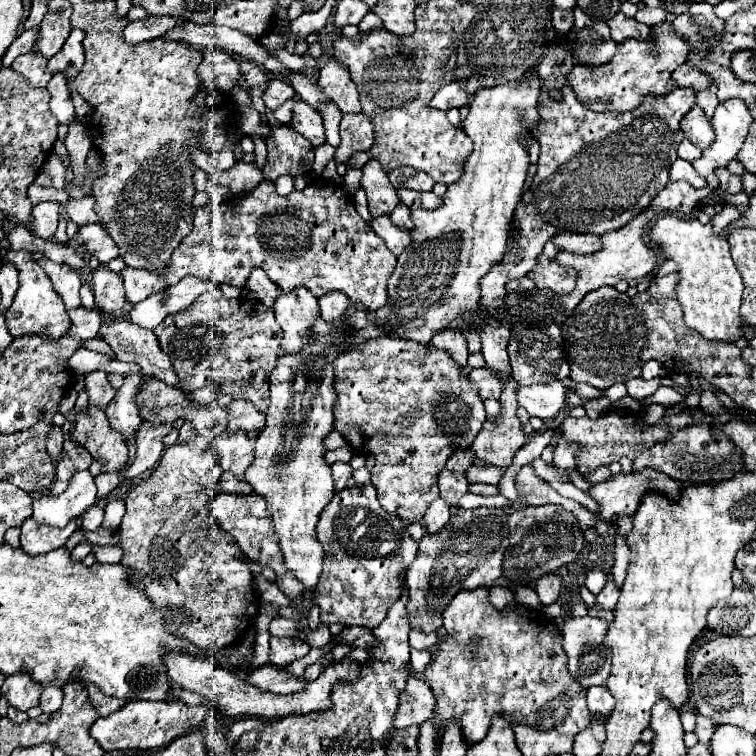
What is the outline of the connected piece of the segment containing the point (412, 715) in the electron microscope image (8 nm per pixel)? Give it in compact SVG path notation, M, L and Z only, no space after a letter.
M412 676L400 694L398 720L394 720L394 726L408 728L412 724L422 724L424 720L434 716L434 708L436 708L436 696L432 688L424 680Z

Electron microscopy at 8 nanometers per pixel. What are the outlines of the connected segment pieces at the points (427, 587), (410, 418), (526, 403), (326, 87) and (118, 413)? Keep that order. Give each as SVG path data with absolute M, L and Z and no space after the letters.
M502 508L462 510L450 518L442 532L424 534L416 560L406 570L410 598L406 612L410 628L418 632L436 632L442 628L442 612L454 598L454 592L490 586L500 578L502 556L508 540L508 514Z
M378 336L366 344L360 344L356 346L352 352L346 352L346 354L340 354L336 360L334 360L334 384L332 384L334 392L336 392L336 404L334 404L334 428L344 436L344 440L354 448L354 450L362 450L370 456L374 456L376 464L372 468L372 484L376 486L378 490L378 500L382 504L382 508L390 514L396 514L400 518L406 518L410 522L418 522L422 518L422 514L428 510L428 506L432 504L432 500L438 498L438 486L436 486L436 478L438 478L438 472L444 468L446 460L456 454L458 450L466 450L476 434L482 430L482 424L486 422L486 410L484 410L484 404L482 404L482 398L478 396L478 392L474 390L474 386L468 382L468 378L462 374L462 368L444 352L444 350L438 350L434 348L432 344L428 346L422 346L418 342L412 342L412 340L404 340L404 338L398 338L398 336Z
M562 382L518 386L516 394L518 394L518 404L526 408L530 416L550 420L564 408L566 386Z
M330 56L318 74L318 86L326 98L334 100L342 112L358 112L360 100L356 84L350 78L346 66L342 66L334 56Z
M142 372L126 374L122 388L116 390L116 396L106 406L106 416L108 416L110 424L112 424L112 428L120 430L126 440L142 424L140 408L136 404L136 398L138 398L140 388L142 388L142 378L144 378Z

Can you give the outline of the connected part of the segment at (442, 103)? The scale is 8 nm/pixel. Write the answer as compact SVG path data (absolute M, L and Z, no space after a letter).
M468 80L448 84L442 94L434 96L434 106L442 108L442 110L450 110L450 108L456 108L456 106L470 104L472 96L466 92L466 84L468 84Z

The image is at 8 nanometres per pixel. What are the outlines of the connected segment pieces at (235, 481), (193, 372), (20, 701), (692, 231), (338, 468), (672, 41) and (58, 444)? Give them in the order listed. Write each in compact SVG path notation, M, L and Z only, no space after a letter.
M224 472L221 475L220 482L218 484L219 492L236 493L243 481L243 477L236 477L230 472Z
M206 292L186 310L166 316L166 320L154 328L154 334L162 352L170 356L178 376L178 390L190 394L204 386L218 386L222 394L228 394L234 400L248 400L266 416L270 398L268 376L278 360L282 328L274 320L272 308L256 298L240 298Z
M20 670L4 680L2 694L6 696L6 700L12 708L26 712L32 706L38 706L40 684L32 680L28 670Z
M666 214L654 222L648 230L650 242L662 250L666 260L674 260L678 266L678 284L674 288L676 298L684 310L684 322L688 328L700 332L706 340L734 342L742 336L740 330L740 298L742 278L732 262L728 240L712 234L712 224L700 224L698 220L678 218Z
M346 462L332 464L332 476L334 476L334 482L336 482L336 484L334 484L334 486L336 486L336 492L344 490L348 478L352 476L352 468L350 468L350 464L346 464Z
M662 22L654 26L654 36L658 42L658 56L652 56L648 42L646 44L634 44L634 40L628 40L626 44L620 44L616 56L602 68L586 68L586 66L574 66L572 72L566 76L568 84L572 86L578 102L584 108L590 108L594 112L630 112L638 108L638 104L644 102L646 96L666 96L666 88L674 88L670 84L670 76L674 68L678 68L686 56L690 54L690 48L686 46L684 38L672 32L670 22Z
M52 426L48 436L46 436L46 450L48 450L52 460L58 460L58 456L62 454L62 442L64 442L62 430L58 426Z

